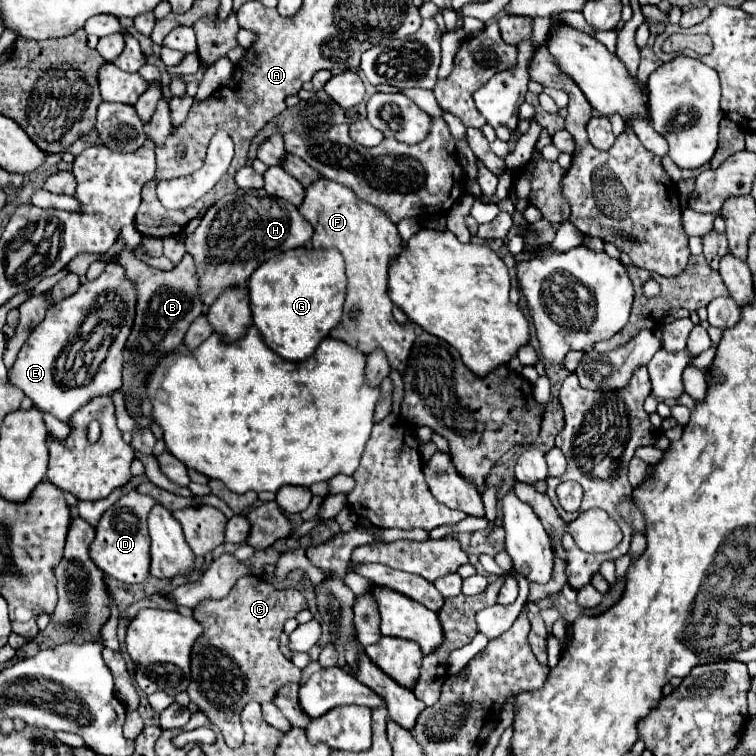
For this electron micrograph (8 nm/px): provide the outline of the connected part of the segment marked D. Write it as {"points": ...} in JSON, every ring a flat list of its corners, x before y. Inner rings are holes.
{"points":[[132,490,104,512,104,516,96,528,96,538,90,548,90,556,92,556,94,564,106,576,116,578,126,584,142,584,148,578,150,536,148,536,146,518,154,506,156,506,154,498]]}

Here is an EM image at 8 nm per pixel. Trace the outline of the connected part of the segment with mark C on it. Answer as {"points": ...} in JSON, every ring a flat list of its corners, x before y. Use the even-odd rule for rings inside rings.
{"points":[[244,576,222,600,206,600,194,608,194,620,202,624,204,636,192,652,192,682,188,686,190,700,218,726,230,748,244,740,238,732,238,718,248,702,272,702,282,684,300,684,302,670,296,668,278,646,284,622,306,610,308,604,296,588,276,590,266,580]]}

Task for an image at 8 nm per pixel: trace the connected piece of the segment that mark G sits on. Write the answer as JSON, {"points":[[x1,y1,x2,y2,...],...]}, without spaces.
{"points":[[294,248,264,262,250,276,248,288,252,318,266,346,284,360,300,362,312,356,316,346,340,324,348,286,338,250]]}

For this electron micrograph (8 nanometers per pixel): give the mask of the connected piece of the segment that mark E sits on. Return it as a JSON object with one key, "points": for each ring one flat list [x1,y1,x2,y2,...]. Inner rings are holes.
{"points":[[108,262,104,272,96,280,82,284,76,294,72,294,72,296,60,300,58,304,54,304,48,310,46,318,36,328,32,328,28,340,24,342,22,350,18,352,18,358,16,358,14,366,8,370,10,382,16,388,20,388,34,402,34,406,38,406,42,412,48,412,48,414,60,418,62,422,68,422,72,418,72,414,76,410,80,410,88,400,92,400,96,396,112,394,114,390,120,388,120,384,118,384,120,382,120,368,124,366,122,350,124,350,124,344,128,340,128,332,132,330,134,314,136,314,136,288,126,278,126,272,120,264],[102,292,118,292,124,298,124,304,126,304,124,326,120,326,120,332,116,334,116,340,112,340,104,362,100,364,98,372,92,378,88,378,86,382,78,382,76,374,72,374,68,378,62,378,62,376,58,376,58,370,56,370,56,358,76,338,78,328,82,326,84,318,92,312,92,308,94,308,94,304,96,304,96,300]]}

